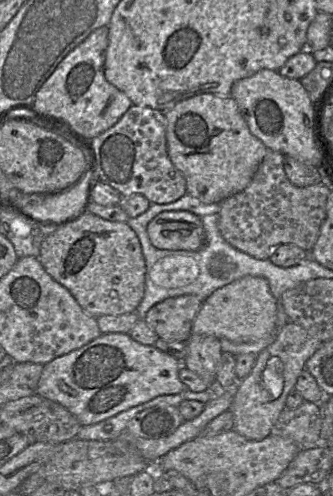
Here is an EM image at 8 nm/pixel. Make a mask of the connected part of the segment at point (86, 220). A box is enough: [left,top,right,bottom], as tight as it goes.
[39,212,146,318]

